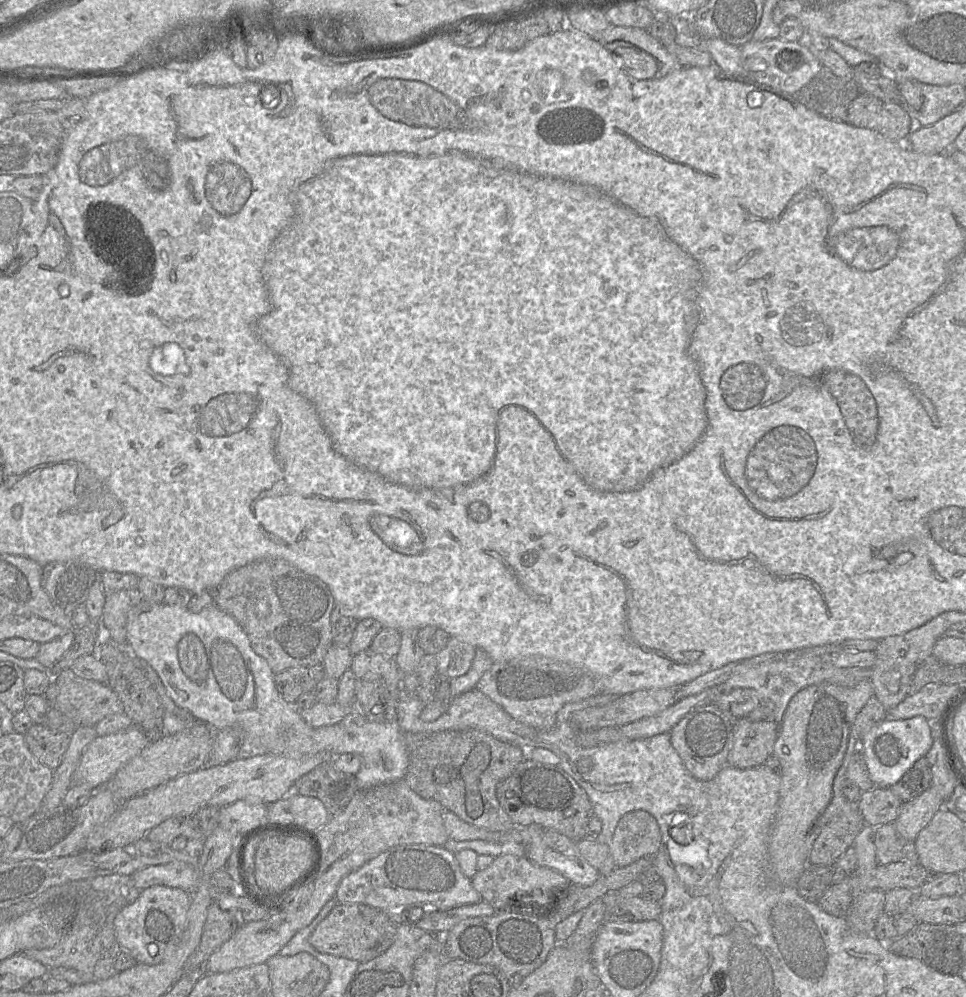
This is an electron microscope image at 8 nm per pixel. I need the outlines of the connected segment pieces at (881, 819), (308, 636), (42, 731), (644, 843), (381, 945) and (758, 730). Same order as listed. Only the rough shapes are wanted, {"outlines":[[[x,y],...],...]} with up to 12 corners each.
{"outlines":[[[889,788],[862,793],[865,824],[894,823],[902,802]],[[281,559],[231,571],[216,605],[275,674],[321,664],[335,600]],[[33,724],[24,740],[39,763],[54,771],[71,733]],[[626,811],[606,844],[616,867],[654,856],[661,831],[647,811]],[[338,903],[309,937],[319,952],[367,962],[398,925],[364,904]],[[736,720],[727,764],[762,765],[779,728],[772,721]]]}

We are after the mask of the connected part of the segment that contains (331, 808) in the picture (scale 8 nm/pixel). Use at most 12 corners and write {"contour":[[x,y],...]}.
{"contour":[[331,762],[302,775],[298,794],[319,799],[330,817],[359,790]]}

